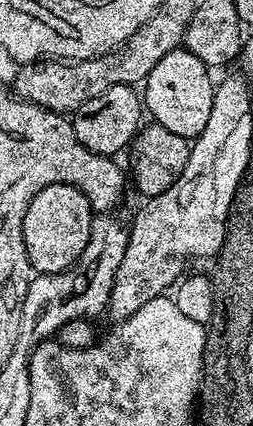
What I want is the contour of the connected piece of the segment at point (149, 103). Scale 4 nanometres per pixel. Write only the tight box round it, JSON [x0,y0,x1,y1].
[144,46,216,141]

